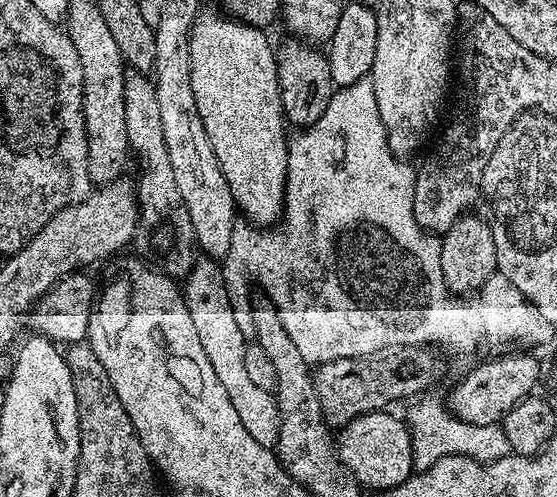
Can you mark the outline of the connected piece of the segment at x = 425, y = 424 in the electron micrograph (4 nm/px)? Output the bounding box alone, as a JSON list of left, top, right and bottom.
[406,399,512,472]

